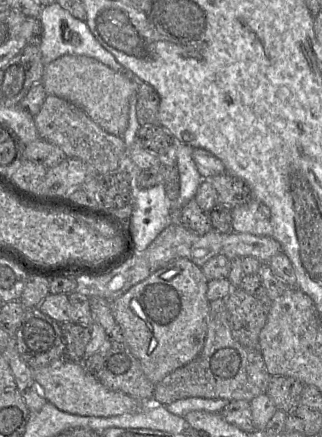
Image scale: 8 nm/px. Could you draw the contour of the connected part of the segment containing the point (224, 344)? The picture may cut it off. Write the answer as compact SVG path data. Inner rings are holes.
M225 299L209 302L209 308L203 349L194 360L155 385L154 404L166 406L177 400L192 397L251 402L255 397L267 393L271 376L260 350L244 347L233 337Z

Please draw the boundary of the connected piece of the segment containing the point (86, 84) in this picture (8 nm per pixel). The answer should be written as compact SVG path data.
M63 55L51 63L47 64L44 66L44 71L41 79L41 83L44 86L45 91L47 92L48 95L55 95L57 97L63 98L75 106L79 107L82 109L95 123L97 123L102 129L104 129L106 132L115 135L115 136L123 136L126 128L128 126L129 122L129 102L130 102L130 97L132 95L137 95L138 93L138 88L139 88L139 82L143 82L141 80L138 80L135 76L130 76L126 75L123 73L119 73L112 68L108 67L107 65L99 62L98 60L84 56L84 55Z

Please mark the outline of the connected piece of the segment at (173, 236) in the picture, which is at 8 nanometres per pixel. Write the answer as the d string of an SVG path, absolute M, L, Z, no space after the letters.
M169 224L142 255L151 272L155 272L177 258L186 258L202 267L212 257L221 254L221 248L222 234L216 230L198 235L181 224Z

